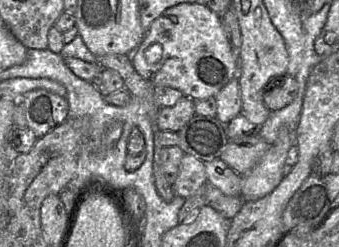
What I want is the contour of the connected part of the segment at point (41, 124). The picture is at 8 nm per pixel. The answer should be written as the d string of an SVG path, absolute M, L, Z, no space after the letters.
M36 89L27 92L22 96L20 106L16 107L22 108L28 128L30 128L38 138L43 137L48 132L61 125L69 117L67 99L45 89Z

